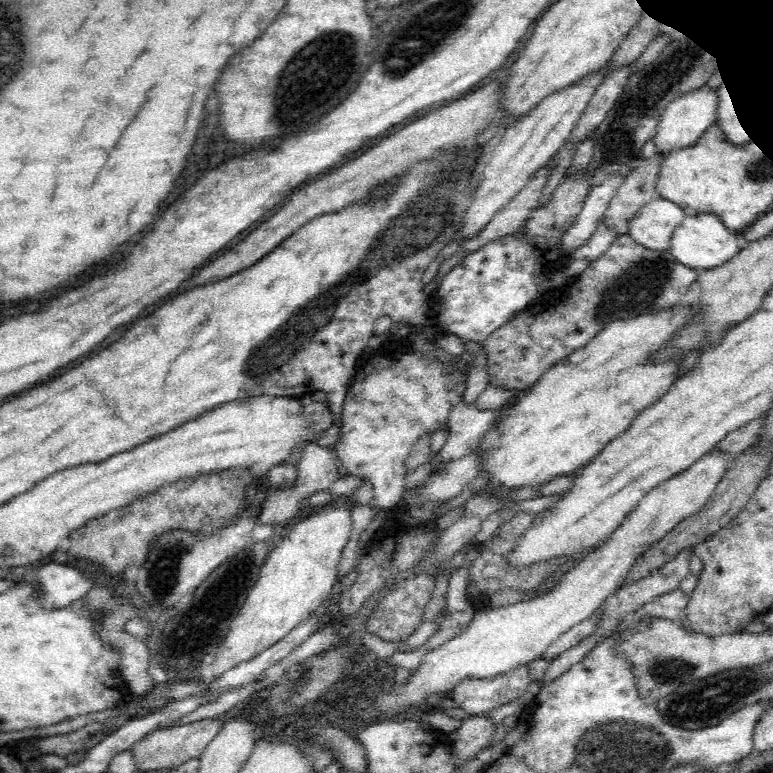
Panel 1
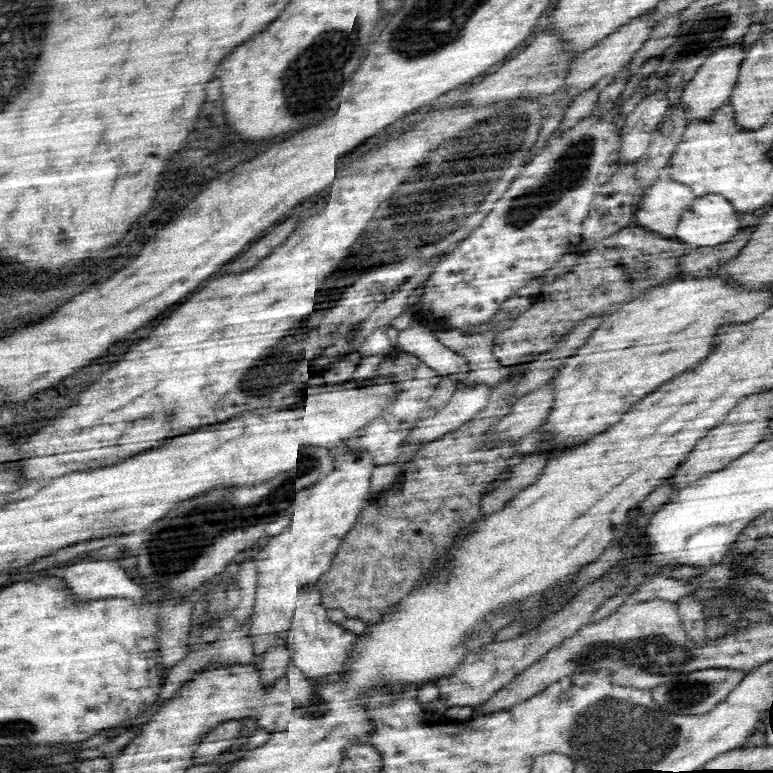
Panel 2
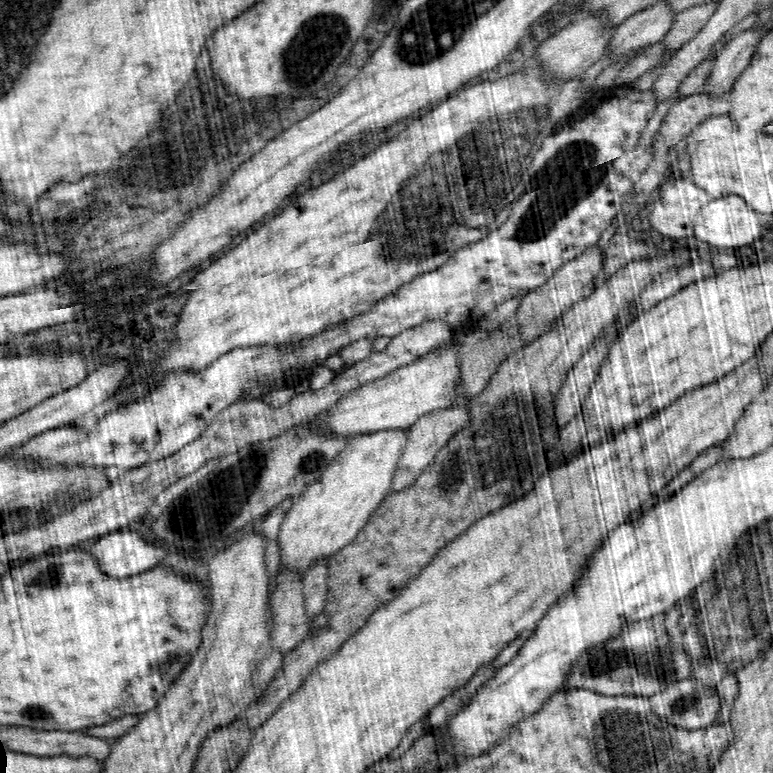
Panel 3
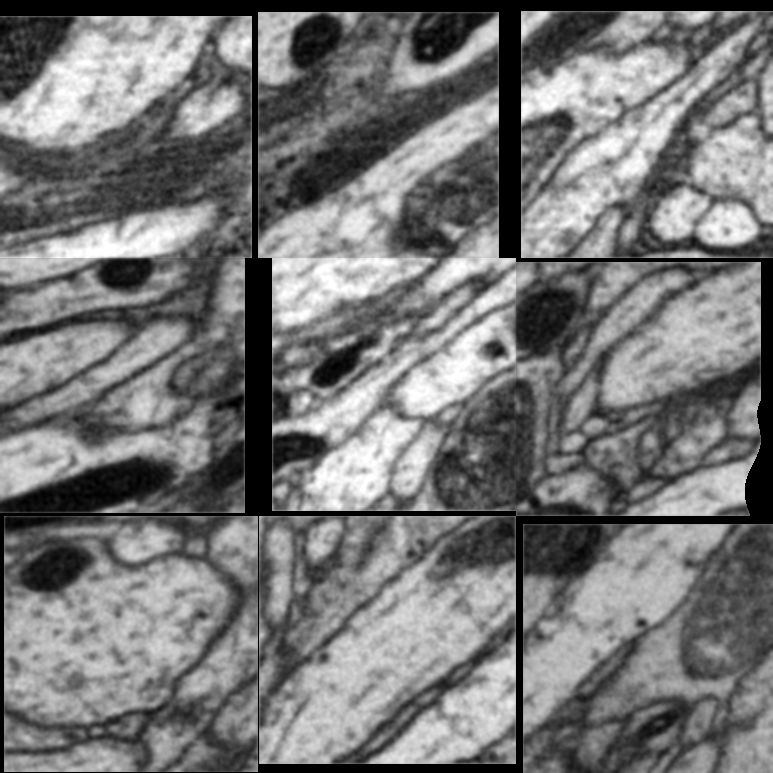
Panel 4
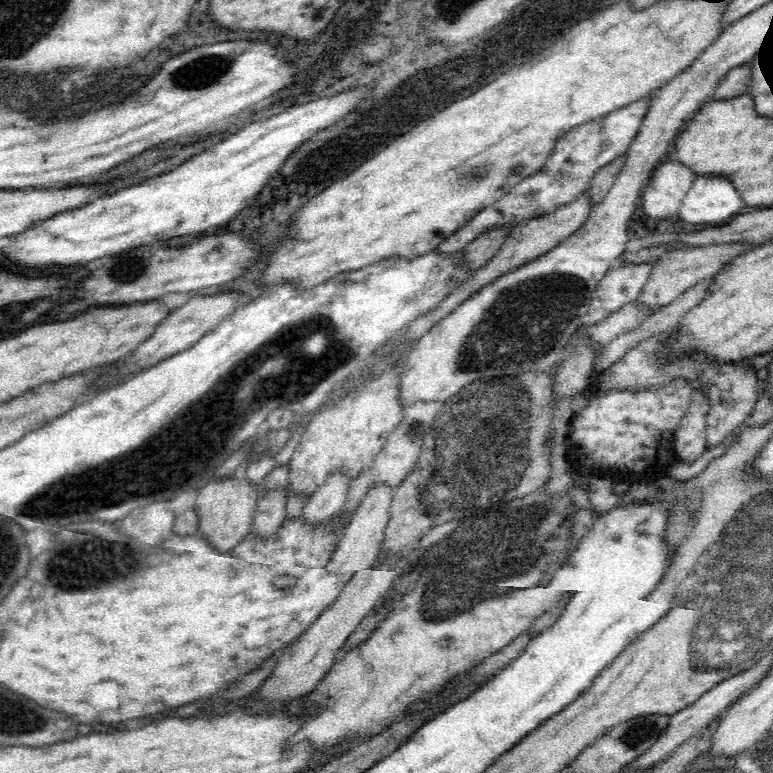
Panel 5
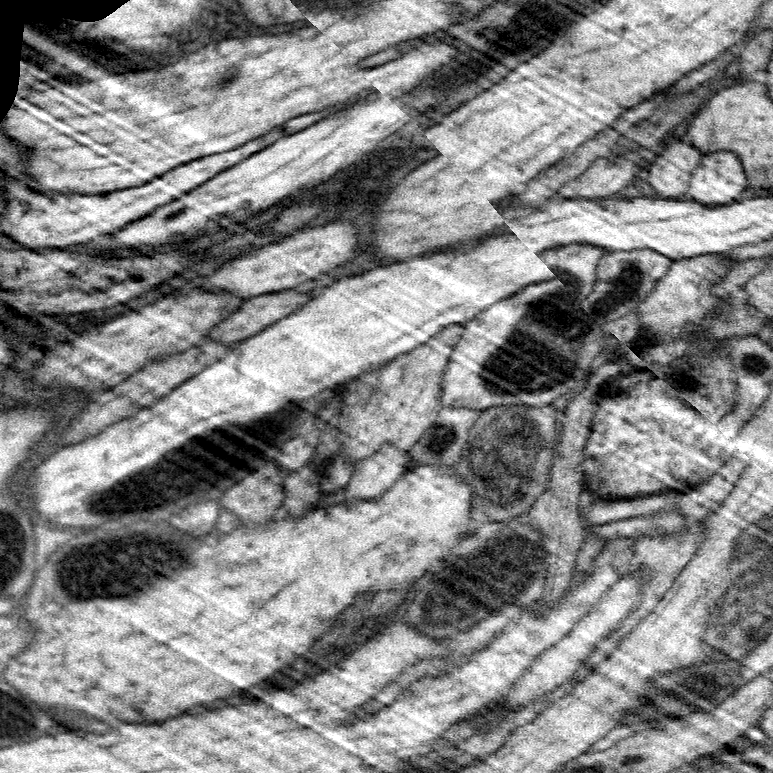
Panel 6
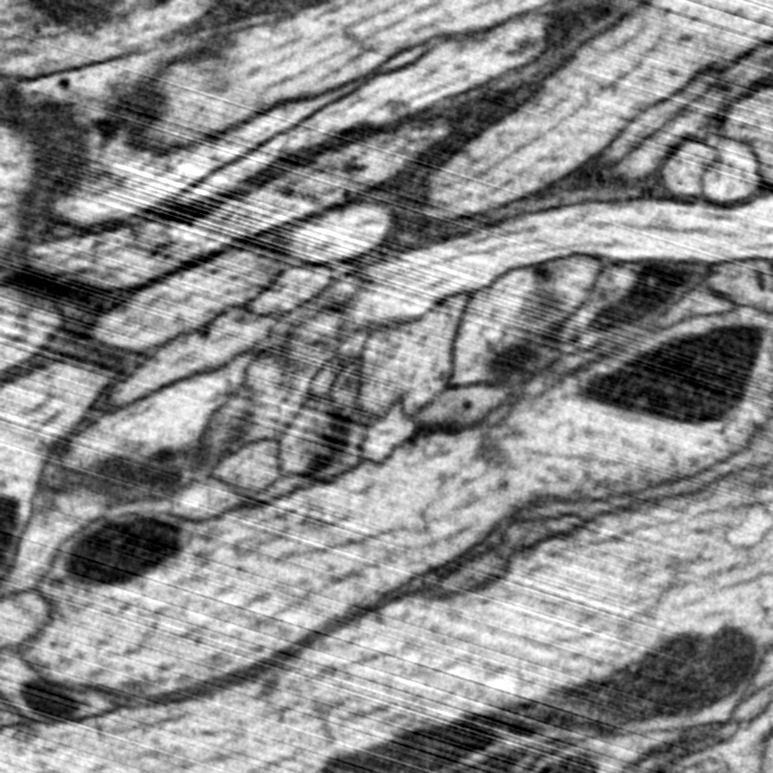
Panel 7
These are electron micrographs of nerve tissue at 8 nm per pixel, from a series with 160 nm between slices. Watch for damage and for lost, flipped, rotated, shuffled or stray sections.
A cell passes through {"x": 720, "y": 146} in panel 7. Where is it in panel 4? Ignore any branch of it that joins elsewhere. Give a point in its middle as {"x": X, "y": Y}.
{"x": 726, "y": 225}

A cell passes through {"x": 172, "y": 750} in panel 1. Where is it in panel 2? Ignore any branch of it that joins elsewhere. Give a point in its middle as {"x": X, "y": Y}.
{"x": 220, "y": 739}

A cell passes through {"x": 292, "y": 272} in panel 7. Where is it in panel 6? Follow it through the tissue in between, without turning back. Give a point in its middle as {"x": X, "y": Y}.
{"x": 258, "y": 312}

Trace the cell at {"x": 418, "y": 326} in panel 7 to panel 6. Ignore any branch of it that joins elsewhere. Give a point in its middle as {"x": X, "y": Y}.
{"x": 391, "y": 406}

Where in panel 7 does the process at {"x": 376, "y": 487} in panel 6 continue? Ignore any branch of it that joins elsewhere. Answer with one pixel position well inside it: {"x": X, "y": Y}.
{"x": 395, "y": 428}

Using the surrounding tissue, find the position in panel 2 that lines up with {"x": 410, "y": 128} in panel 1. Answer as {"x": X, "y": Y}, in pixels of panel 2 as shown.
{"x": 411, "y": 117}

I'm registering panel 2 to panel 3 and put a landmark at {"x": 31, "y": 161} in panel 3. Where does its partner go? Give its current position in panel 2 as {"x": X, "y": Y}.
{"x": 41, "y": 169}

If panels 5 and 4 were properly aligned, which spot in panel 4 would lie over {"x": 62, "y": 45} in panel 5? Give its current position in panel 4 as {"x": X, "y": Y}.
{"x": 71, "y": 63}

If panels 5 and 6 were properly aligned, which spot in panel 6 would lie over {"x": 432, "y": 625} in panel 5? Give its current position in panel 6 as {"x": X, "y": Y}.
{"x": 427, "y": 632}

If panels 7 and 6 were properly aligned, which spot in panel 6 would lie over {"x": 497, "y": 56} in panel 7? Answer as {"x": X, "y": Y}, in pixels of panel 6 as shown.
{"x": 487, "y": 46}

